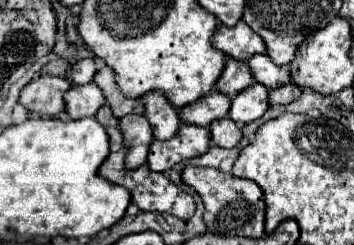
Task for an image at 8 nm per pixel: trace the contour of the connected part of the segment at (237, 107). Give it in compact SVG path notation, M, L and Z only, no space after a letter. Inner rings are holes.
M259 82L251 84L249 88L239 92L231 100L229 118L233 122L243 122L243 124L249 124L249 122L261 118L265 114L265 110L269 108L267 96L269 96L269 90L263 84L259 84Z

